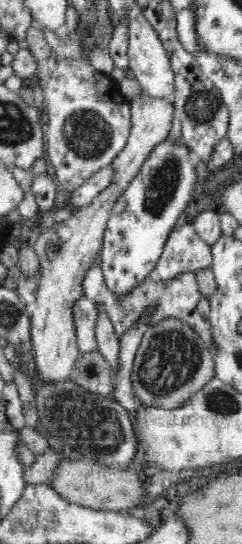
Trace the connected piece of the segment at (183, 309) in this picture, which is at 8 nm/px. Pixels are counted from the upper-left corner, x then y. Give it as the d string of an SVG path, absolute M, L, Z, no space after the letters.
M91 266L86 269L86 274L83 274L81 285L84 297L92 300L96 306L106 310L106 315L110 317L114 332L118 338L130 327L133 327L140 319L146 319L148 328L150 328L150 324L151 326L158 325L158 322L162 322L164 317L176 315L178 319L182 319L182 321L188 323L204 339L204 342L210 349L214 345L212 323L210 323L209 319L204 319L198 312L198 303L202 295L195 272L184 272L165 281L153 275L146 276L146 280L140 282L136 290L122 299L116 297L114 293L108 292L105 280L103 280L102 269L98 266Z

